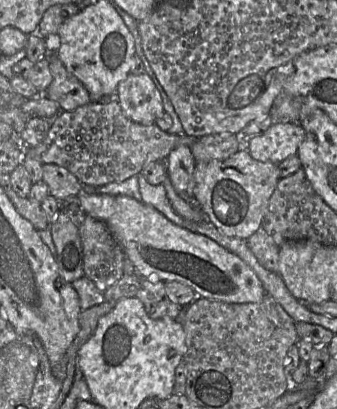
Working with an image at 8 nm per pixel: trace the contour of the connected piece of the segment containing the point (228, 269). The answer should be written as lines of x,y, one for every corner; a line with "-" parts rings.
82,189
77,196
87,215
101,220
107,225
125,256
132,261
137,274
142,278
163,282
178,281
190,286
197,295
203,298
226,303
257,303
266,295
256,273
239,256
207,236
191,232
172,223
153,206
124,195
87,194
83,193

